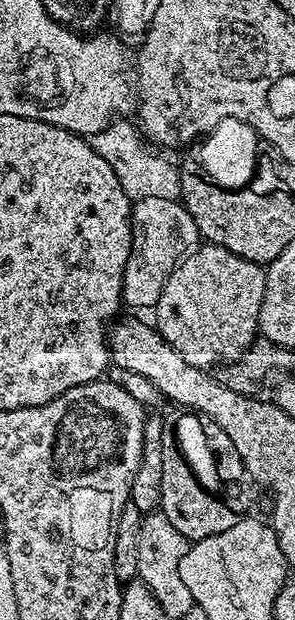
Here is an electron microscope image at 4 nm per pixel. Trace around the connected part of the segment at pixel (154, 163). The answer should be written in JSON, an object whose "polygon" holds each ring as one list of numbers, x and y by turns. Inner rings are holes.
{"polygon":[[110,122,99,133,91,137,91,144,95,153,115,169,115,177,119,177,119,185,123,185,123,193,127,193,130,201,146,199,147,197,163,197,164,199,181,198,181,172,165,159,156,159,145,152,137,131,129,123]]}

